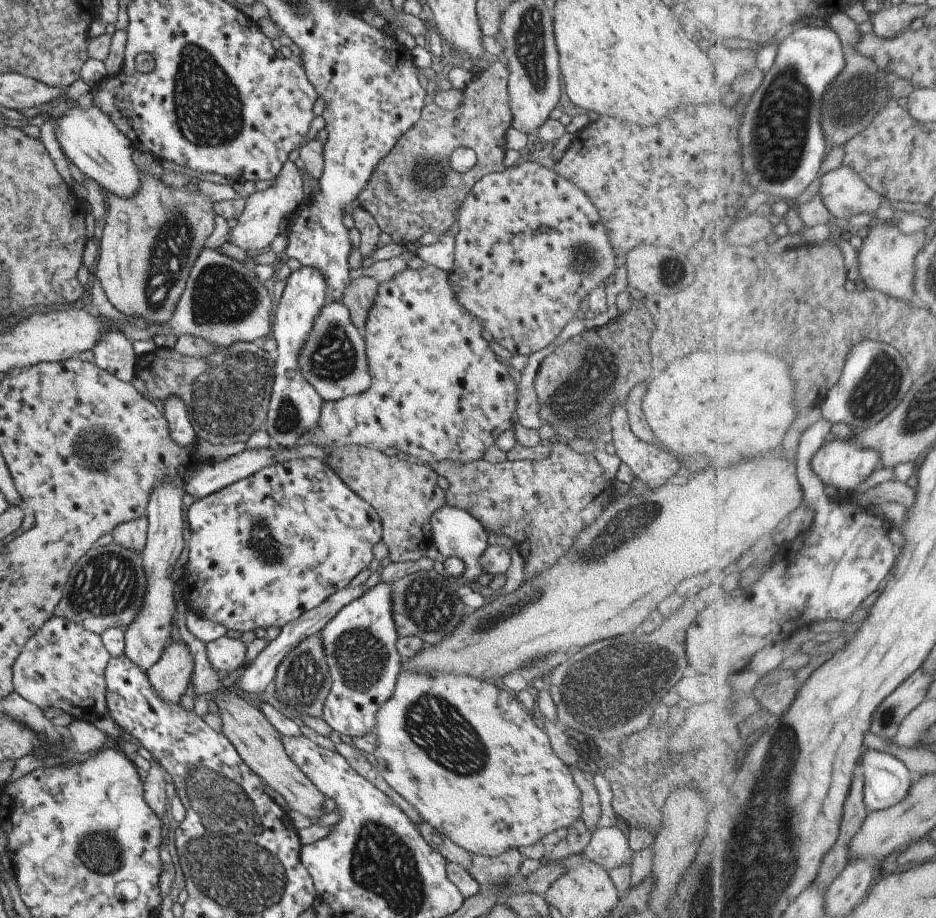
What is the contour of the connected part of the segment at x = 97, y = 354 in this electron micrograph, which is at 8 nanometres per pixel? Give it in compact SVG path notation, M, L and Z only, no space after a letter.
M110 330L92 348L94 364L122 380L132 383L136 374L136 356L132 341L121 330Z

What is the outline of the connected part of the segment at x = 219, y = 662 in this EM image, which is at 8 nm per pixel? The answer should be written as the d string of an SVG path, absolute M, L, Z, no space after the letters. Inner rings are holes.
M228 633L208 642L207 660L217 672L230 673L244 666L246 648L240 640L240 635Z

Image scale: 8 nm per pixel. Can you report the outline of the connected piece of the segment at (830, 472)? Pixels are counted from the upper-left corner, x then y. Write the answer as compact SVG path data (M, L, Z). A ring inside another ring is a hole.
M832 437L814 456L812 468L825 485L834 486L844 491L854 490L862 486L879 467L882 466L882 454L874 448L864 448L856 440L842 440Z

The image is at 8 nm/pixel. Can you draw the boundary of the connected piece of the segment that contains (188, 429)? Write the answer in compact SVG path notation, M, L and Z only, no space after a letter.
M178 396L166 398L164 400L164 414L168 422L170 438L178 446L188 446L196 440L196 432L190 424L190 418L188 418L188 412L186 412L182 398L178 398Z

